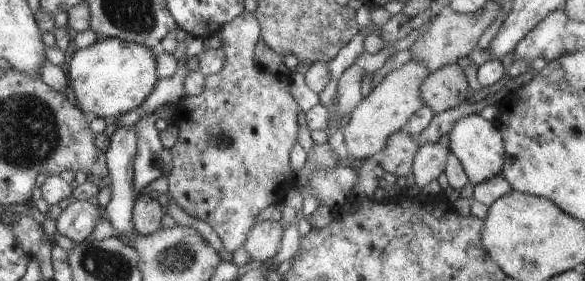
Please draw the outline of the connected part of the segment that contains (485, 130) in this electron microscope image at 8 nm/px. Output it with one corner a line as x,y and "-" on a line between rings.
480,113
469,114
461,116
447,135
450,141
448,148
458,157
465,168
469,182
473,185
501,175
505,163
505,150
497,125
483,119

